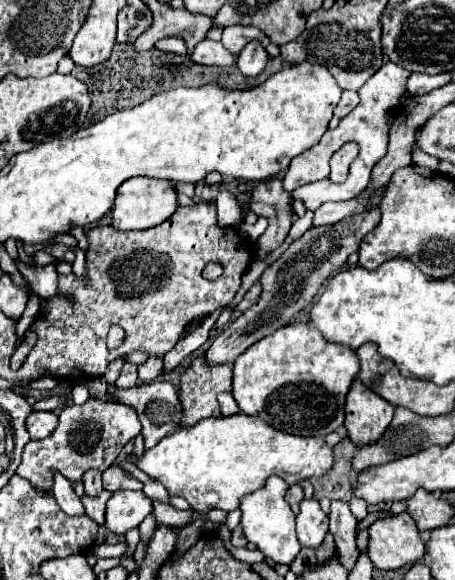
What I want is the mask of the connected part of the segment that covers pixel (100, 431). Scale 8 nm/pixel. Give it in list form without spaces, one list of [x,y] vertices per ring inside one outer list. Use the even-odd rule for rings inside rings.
[[[90,398],[86,404],[70,404],[58,416],[60,422],[56,430],[44,440],[30,440],[22,454],[22,464],[16,474],[32,482],[38,490],[50,492],[50,474],[58,470],[70,482],[78,482],[82,474],[90,468],[104,472],[112,466],[126,442],[130,442],[140,432],[140,420],[136,410],[126,404],[110,404],[96,398]]]

